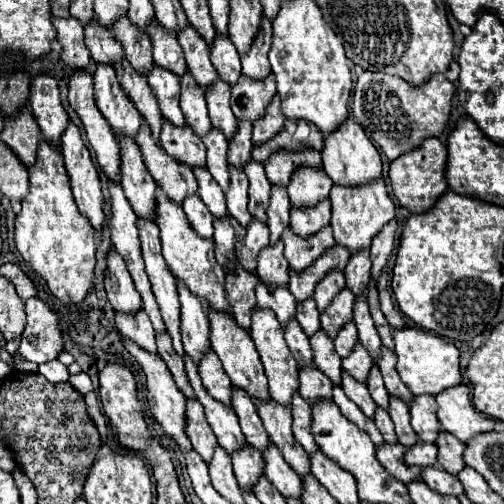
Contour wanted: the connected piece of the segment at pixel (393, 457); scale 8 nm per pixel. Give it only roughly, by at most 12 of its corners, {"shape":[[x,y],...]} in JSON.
{"shape":[[383,443],[375,457],[403,483],[421,477],[421,469],[403,461],[401,443]]}

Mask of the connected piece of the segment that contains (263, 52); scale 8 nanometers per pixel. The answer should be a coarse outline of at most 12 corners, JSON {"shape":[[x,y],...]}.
{"shape":[[263,15],[251,49],[241,55],[243,75],[271,73],[271,21]]}

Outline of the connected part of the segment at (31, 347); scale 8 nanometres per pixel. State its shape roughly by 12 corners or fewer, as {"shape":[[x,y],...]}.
{"shape":[[27,299],[19,355],[33,363],[57,359],[63,335],[57,313]]}

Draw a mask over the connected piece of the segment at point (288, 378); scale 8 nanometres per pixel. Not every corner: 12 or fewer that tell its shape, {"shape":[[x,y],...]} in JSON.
{"shape":[[255,307],[249,331],[269,395],[291,405],[297,361],[273,311]]}

